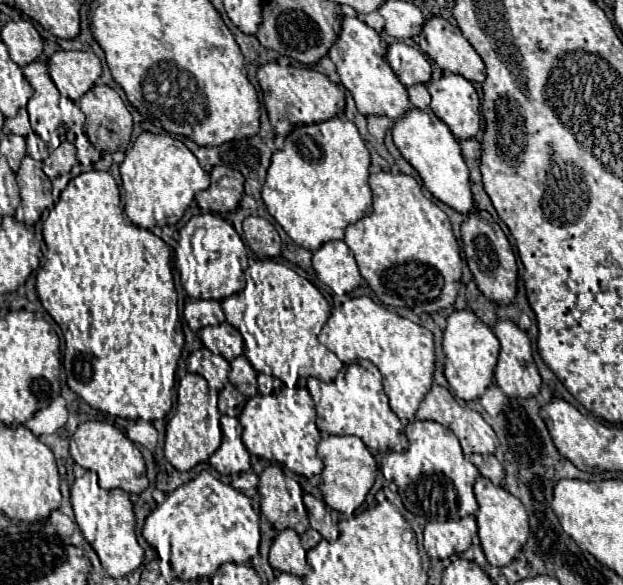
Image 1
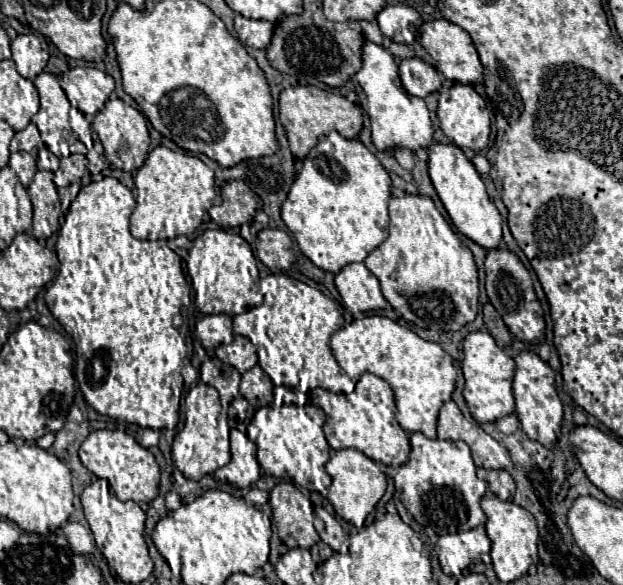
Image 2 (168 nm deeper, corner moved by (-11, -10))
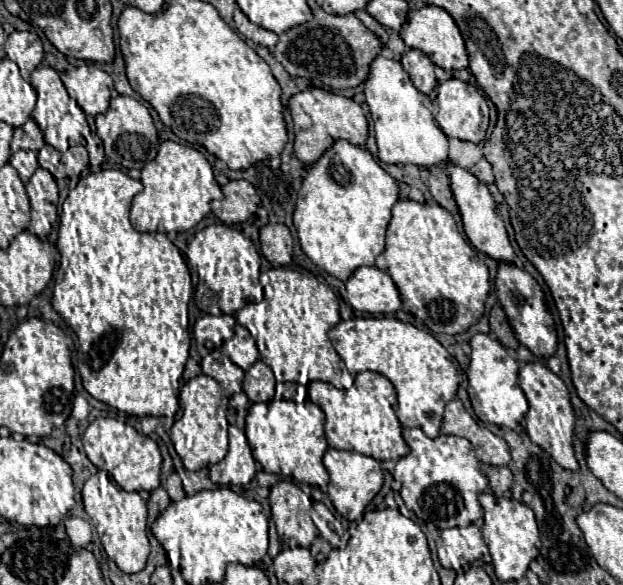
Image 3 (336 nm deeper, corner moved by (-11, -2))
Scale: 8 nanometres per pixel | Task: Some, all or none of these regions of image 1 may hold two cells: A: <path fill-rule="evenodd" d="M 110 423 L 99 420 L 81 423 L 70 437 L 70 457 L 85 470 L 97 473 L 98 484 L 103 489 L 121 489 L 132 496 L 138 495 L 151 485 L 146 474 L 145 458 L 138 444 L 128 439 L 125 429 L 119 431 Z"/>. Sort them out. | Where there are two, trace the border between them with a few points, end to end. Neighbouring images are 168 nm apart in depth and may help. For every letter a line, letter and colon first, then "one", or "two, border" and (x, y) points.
A: one

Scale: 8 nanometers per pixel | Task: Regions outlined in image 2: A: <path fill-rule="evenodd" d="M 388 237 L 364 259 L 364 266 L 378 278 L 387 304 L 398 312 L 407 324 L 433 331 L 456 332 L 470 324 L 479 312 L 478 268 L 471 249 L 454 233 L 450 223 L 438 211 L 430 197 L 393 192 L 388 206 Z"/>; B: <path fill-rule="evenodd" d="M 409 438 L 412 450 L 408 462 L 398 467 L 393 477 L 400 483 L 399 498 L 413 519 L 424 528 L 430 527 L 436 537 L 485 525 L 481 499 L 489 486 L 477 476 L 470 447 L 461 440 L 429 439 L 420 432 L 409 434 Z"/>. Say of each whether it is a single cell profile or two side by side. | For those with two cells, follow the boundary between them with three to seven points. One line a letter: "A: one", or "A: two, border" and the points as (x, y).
A: one
B: one

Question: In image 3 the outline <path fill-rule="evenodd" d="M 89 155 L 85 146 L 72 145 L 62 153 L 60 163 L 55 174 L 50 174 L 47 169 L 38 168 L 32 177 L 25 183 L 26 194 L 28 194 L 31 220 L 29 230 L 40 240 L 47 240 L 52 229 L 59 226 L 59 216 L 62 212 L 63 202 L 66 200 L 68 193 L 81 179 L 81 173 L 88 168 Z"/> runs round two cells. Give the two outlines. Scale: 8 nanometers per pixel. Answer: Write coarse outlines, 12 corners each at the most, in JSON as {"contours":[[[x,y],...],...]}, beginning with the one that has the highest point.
{"contours":[[[85,146],[62,153],[53,175],[59,190],[59,216],[68,193],[88,168]],[[38,168],[25,183],[29,230],[47,240],[59,226],[55,177]]]}

